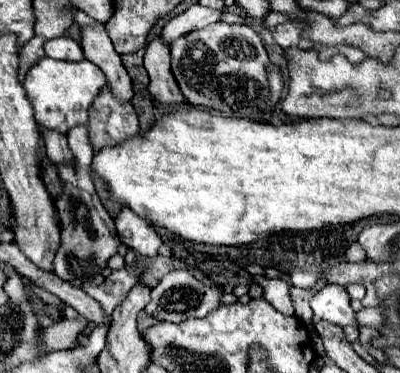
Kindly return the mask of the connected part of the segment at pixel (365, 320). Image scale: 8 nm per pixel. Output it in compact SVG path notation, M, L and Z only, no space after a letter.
M380 306L374 308L363 308L356 312L358 321L376 330L384 324L384 316Z

